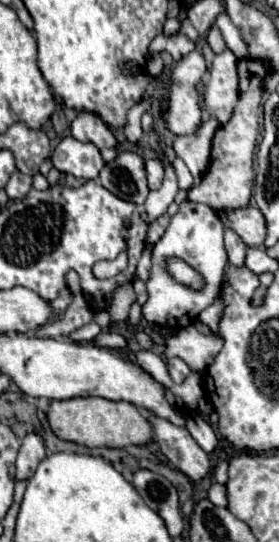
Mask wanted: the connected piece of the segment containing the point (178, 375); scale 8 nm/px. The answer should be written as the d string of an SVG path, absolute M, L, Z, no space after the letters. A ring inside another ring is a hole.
M170 357L170 359L166 359L166 365L168 365L168 373L170 373L172 381L178 383L178 385L180 385L180 383L188 377L188 373L190 373L188 365L186 365L182 359L178 359L178 357Z

